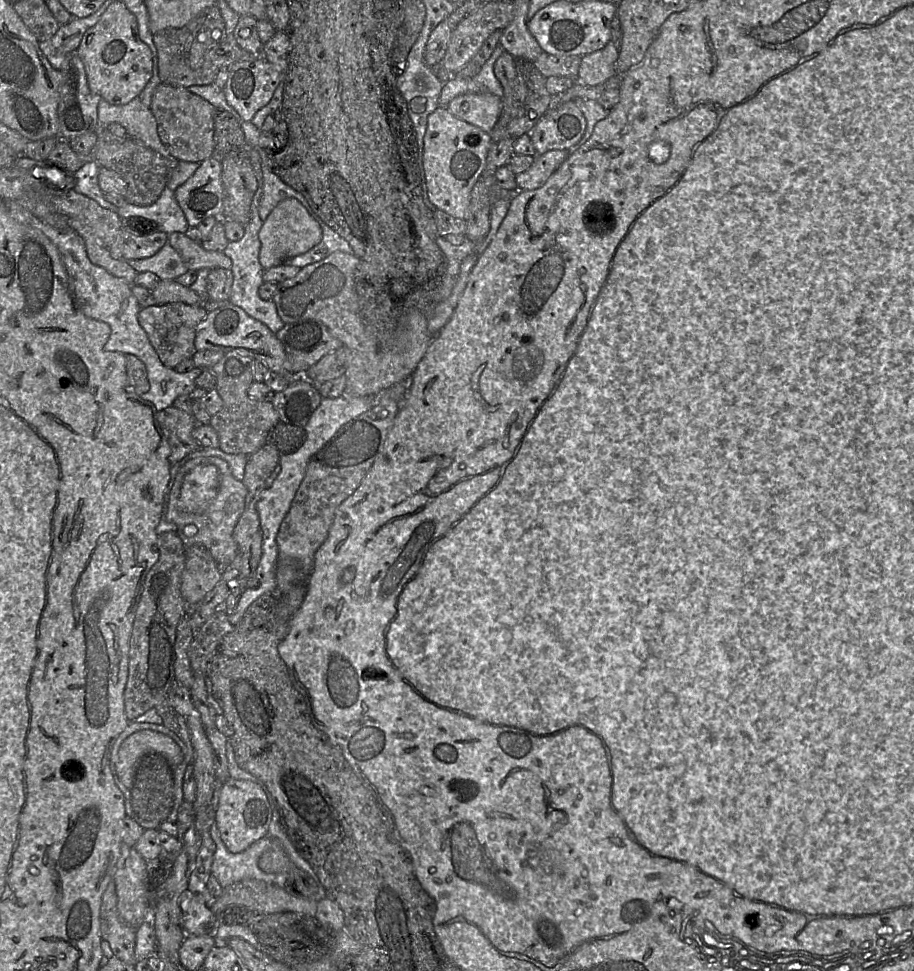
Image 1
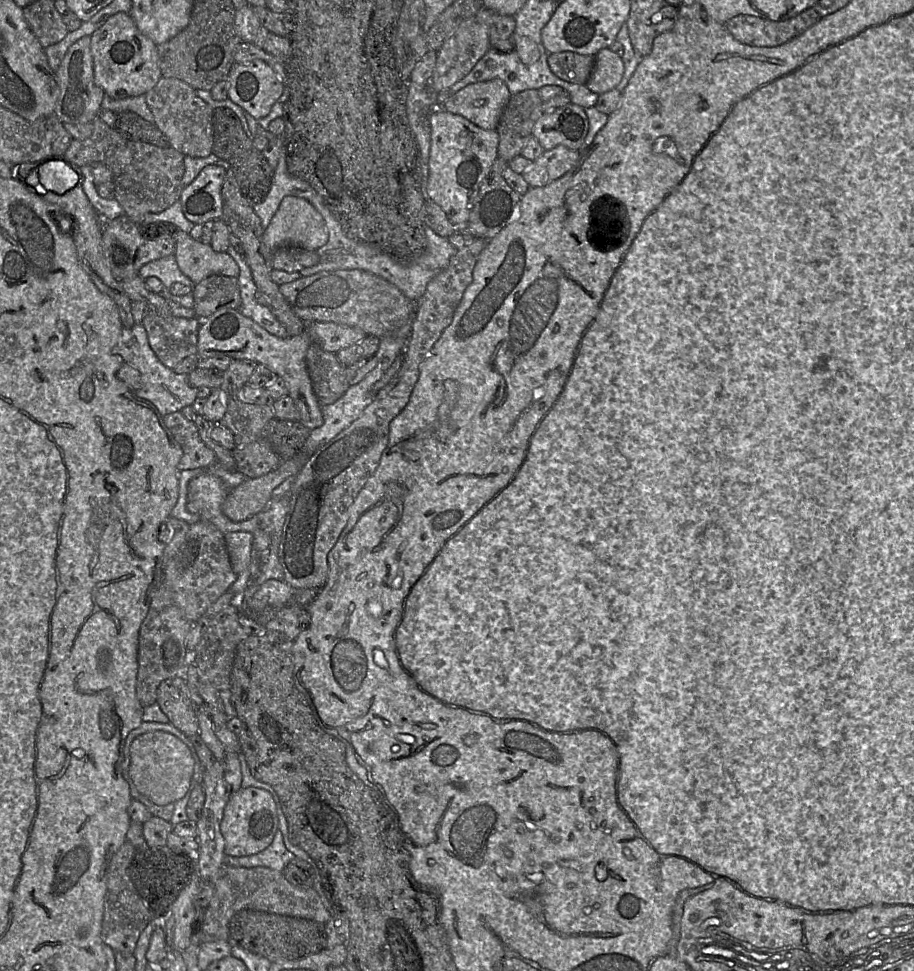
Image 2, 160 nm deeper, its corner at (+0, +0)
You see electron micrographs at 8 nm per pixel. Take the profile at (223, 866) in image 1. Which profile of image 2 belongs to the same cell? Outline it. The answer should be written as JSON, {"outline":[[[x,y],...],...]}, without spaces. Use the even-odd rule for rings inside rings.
{"outline":[[[277,831],[273,841],[264,850],[249,856],[234,857],[225,854],[224,864],[232,867],[267,867],[282,871],[295,858],[285,846],[283,835]]]}

